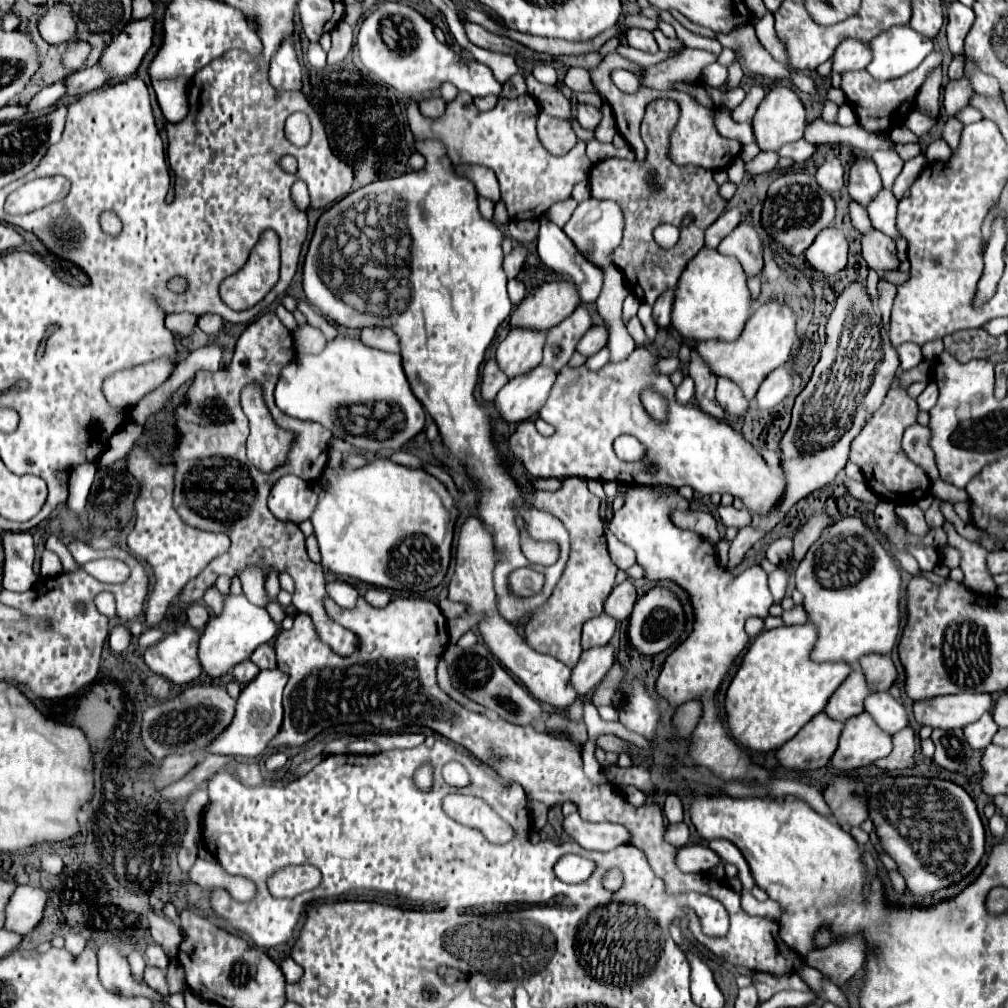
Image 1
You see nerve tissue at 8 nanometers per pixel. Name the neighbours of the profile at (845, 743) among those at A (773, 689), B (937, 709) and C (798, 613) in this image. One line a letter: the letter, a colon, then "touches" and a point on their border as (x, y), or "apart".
A: apart
B: apart
C: apart

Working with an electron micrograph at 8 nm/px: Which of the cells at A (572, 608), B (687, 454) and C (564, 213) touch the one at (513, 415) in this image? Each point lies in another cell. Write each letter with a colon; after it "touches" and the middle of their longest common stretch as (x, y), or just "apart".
A: apart
B: touches (548, 395)
C: apart

